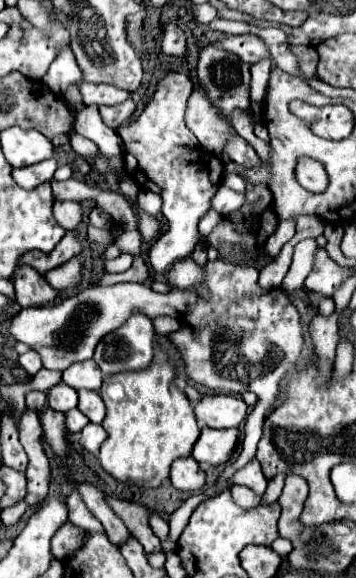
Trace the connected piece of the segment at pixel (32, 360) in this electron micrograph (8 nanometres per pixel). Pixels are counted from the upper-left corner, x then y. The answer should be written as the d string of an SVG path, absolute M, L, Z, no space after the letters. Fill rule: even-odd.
M30 349L28 353L24 353L24 355L20 355L20 357L18 357L18 363L26 369L26 373L28 373L30 377L36 375L36 373L42 369L42 361L40 361L38 353L34 353L32 349Z

